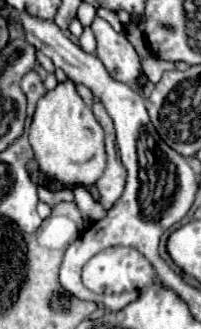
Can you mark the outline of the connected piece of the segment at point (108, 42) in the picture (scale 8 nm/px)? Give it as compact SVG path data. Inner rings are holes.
M102 18L92 22L92 32L98 42L96 56L102 60L108 74L122 84L134 82L140 74L140 60L126 34L114 32L112 26Z

